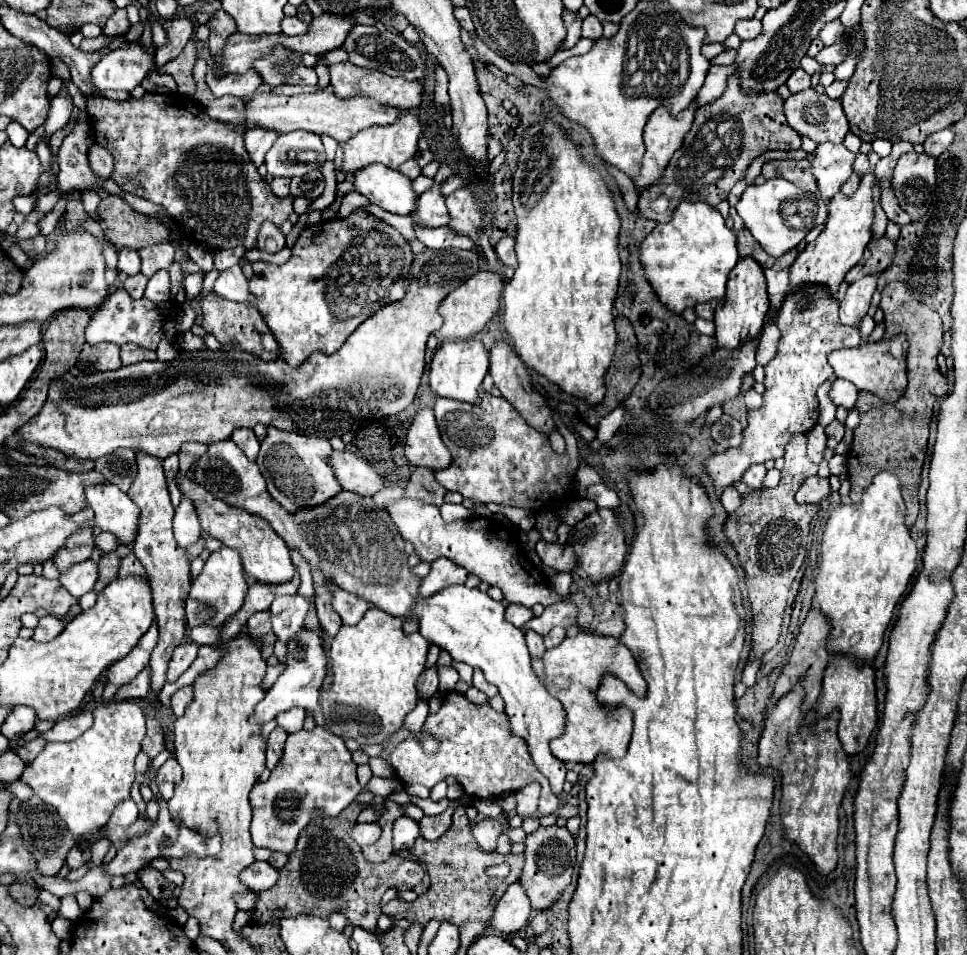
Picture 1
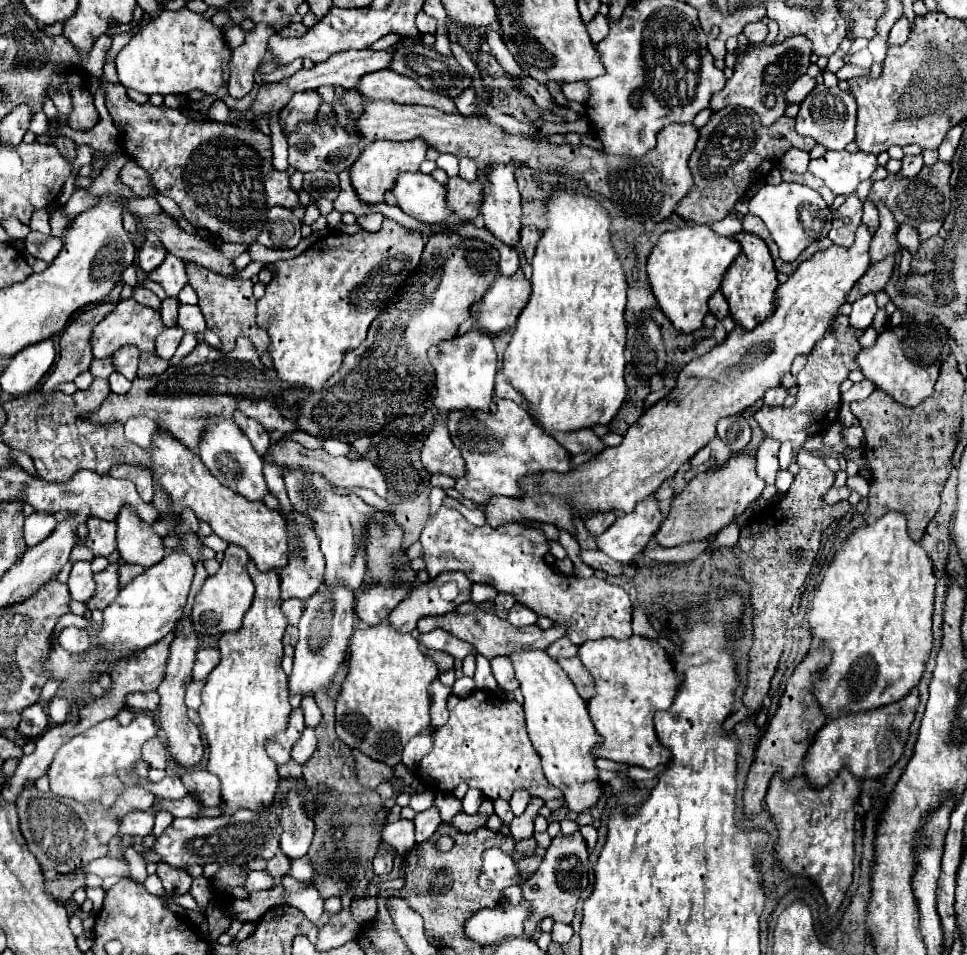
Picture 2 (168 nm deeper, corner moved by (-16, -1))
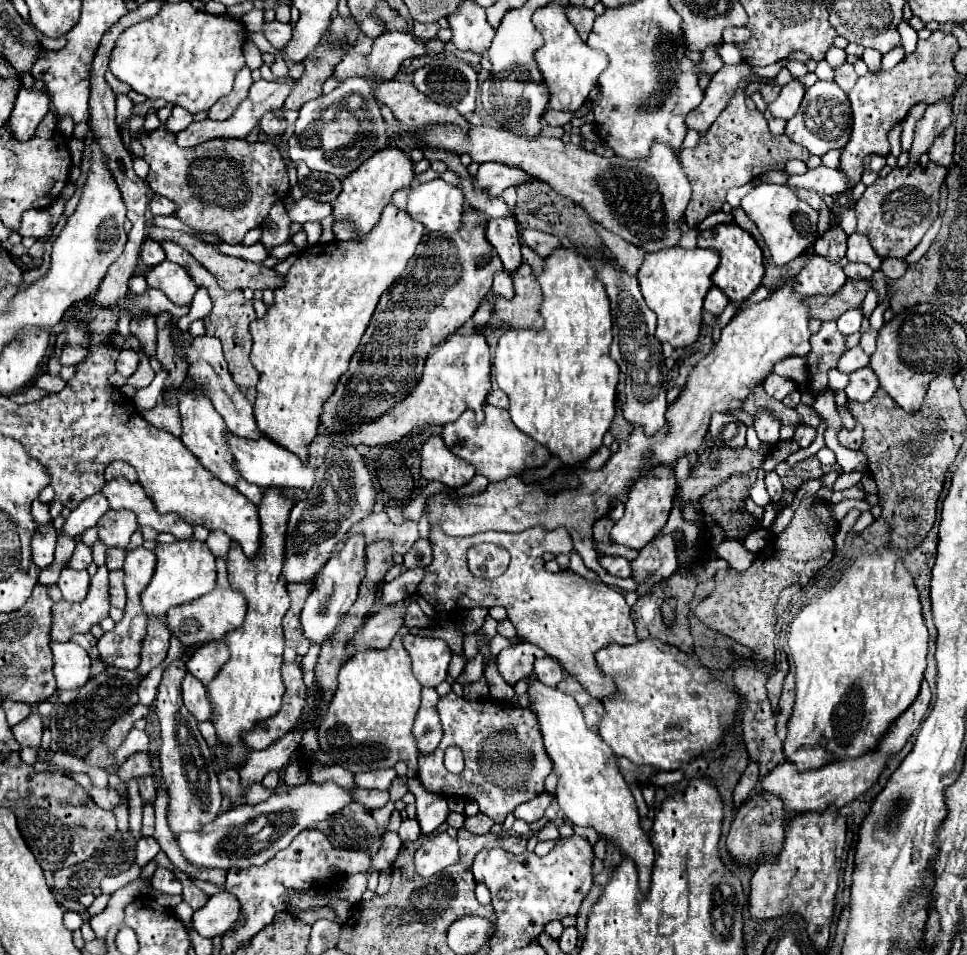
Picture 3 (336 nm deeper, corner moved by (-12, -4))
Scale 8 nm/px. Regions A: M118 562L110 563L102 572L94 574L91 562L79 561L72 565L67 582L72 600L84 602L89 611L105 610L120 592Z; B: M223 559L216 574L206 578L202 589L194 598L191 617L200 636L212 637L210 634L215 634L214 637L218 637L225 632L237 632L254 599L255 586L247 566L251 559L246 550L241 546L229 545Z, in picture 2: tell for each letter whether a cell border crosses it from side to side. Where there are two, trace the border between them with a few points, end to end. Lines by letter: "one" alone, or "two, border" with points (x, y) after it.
A: two, border (95, 574), (95, 592), (87, 603)
B: one

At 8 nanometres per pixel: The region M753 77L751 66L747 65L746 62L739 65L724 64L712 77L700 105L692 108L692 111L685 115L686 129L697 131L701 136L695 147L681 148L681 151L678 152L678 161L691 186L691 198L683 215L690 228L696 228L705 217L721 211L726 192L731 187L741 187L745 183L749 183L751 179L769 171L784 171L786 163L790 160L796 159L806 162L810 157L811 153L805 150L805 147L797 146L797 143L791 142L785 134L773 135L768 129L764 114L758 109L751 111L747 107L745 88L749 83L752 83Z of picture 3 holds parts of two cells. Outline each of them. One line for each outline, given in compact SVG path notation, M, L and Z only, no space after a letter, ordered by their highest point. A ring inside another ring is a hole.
M746 62L739 65L724 64L712 77L700 105L692 108L692 111L685 115L686 129L697 131L700 136L707 133L720 112L726 108L739 82L745 78L753 79L753 77L751 66Z
M751 78L741 80L726 108L710 130L699 137L698 144L693 148L681 148L678 152L678 161L691 186L691 198L683 215L690 228L696 228L705 217L721 211L726 192L731 187L741 187L769 171L784 171L790 160L806 162L810 157L811 153L805 147L797 146L785 134L773 135L764 114L747 107L745 88L752 81Z

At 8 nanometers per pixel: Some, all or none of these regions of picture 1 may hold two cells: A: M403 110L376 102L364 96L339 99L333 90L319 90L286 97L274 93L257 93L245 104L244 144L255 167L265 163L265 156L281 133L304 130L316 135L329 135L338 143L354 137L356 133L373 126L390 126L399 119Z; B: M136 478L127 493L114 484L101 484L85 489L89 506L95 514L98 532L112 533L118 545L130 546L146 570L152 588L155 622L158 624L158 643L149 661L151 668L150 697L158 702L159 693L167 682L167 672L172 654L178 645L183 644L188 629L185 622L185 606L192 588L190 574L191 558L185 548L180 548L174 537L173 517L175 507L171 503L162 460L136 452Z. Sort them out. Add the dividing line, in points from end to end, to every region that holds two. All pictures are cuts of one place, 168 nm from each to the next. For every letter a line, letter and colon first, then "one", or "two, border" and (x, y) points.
A: two, border (246, 130), (252, 126), (261, 126), (265, 129), (277, 130), (280, 133)
B: two, border (127, 493), (127, 496), (138, 508), (139, 513), (136, 536), (132, 541), (132, 546)

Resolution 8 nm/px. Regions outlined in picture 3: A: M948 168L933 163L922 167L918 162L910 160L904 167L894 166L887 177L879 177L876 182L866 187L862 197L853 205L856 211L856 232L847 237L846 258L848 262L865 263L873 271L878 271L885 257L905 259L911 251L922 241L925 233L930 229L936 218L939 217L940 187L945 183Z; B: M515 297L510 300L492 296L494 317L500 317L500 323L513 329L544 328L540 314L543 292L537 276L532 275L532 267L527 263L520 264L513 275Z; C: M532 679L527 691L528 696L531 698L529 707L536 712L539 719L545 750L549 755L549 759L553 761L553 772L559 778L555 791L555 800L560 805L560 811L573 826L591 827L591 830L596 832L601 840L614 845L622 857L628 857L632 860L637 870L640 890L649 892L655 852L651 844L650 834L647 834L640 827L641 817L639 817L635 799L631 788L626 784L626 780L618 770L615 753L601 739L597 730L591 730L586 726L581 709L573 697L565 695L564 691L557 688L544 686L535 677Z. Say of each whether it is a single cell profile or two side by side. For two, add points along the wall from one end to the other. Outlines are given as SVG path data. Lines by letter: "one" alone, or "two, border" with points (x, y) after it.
A: two, border (854, 232), (862, 234), (869, 241), (871, 248), (882, 259)
B: one
C: one

